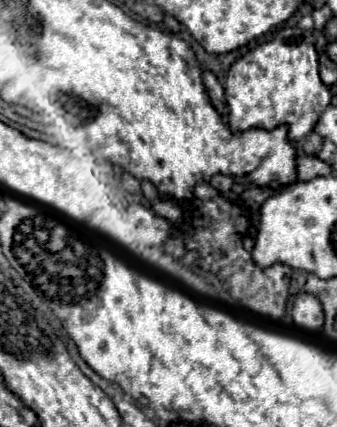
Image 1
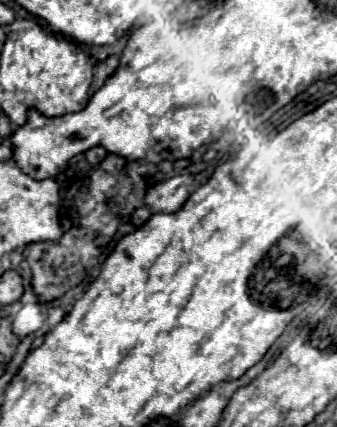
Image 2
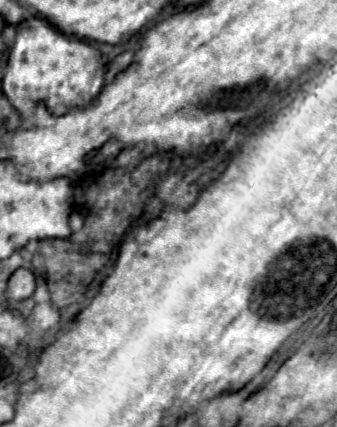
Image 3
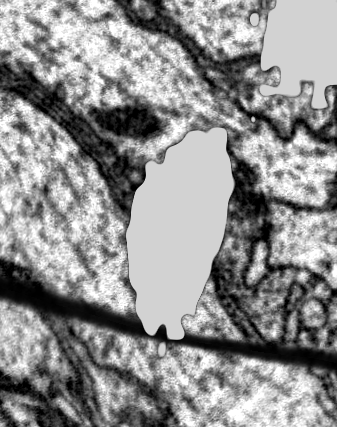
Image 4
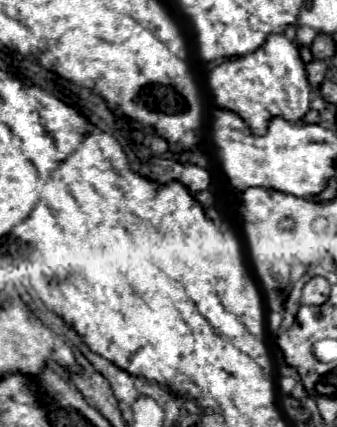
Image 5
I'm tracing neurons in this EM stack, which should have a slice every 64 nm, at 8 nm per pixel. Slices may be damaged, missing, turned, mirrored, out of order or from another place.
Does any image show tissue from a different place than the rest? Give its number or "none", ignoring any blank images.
none

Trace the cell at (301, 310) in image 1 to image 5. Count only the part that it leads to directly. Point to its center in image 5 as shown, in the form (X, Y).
(317, 292)

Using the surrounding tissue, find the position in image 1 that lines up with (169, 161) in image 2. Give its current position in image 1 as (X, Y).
(147, 181)

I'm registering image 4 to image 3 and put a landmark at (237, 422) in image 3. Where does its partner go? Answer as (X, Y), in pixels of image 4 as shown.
(97, 401)

